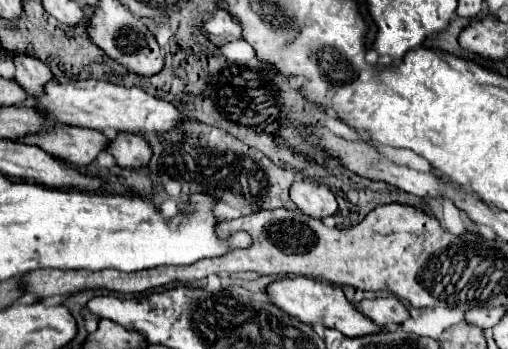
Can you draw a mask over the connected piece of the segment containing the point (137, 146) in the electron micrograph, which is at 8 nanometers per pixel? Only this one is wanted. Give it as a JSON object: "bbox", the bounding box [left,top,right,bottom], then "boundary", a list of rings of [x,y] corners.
{"bbox":[108,134,152,170],"boundary":[[[118,134],[110,142],[108,152],[114,154],[118,166],[136,168],[136,170],[148,166],[150,158],[152,158],[152,146],[140,134]]]}

